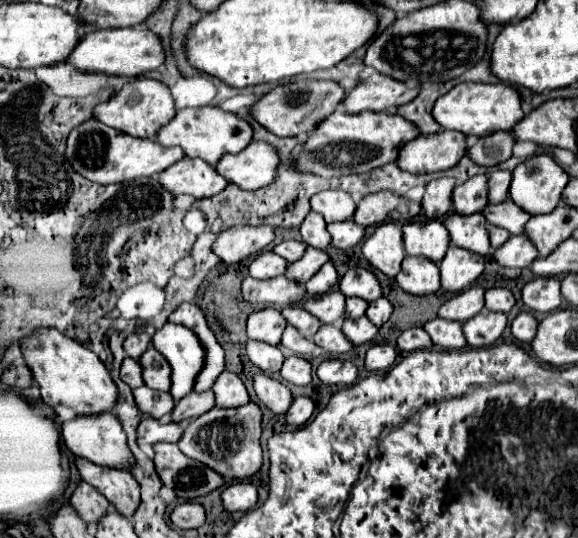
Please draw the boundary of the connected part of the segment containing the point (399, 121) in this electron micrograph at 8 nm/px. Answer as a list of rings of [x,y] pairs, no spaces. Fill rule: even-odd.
[[[344,110],[332,112],[328,120],[322,120],[304,142],[304,150],[296,156],[294,168],[298,172],[312,172],[322,178],[340,178],[350,174],[364,174],[388,162],[396,162],[400,146],[418,136],[418,128],[398,114],[360,112],[346,114]]]

